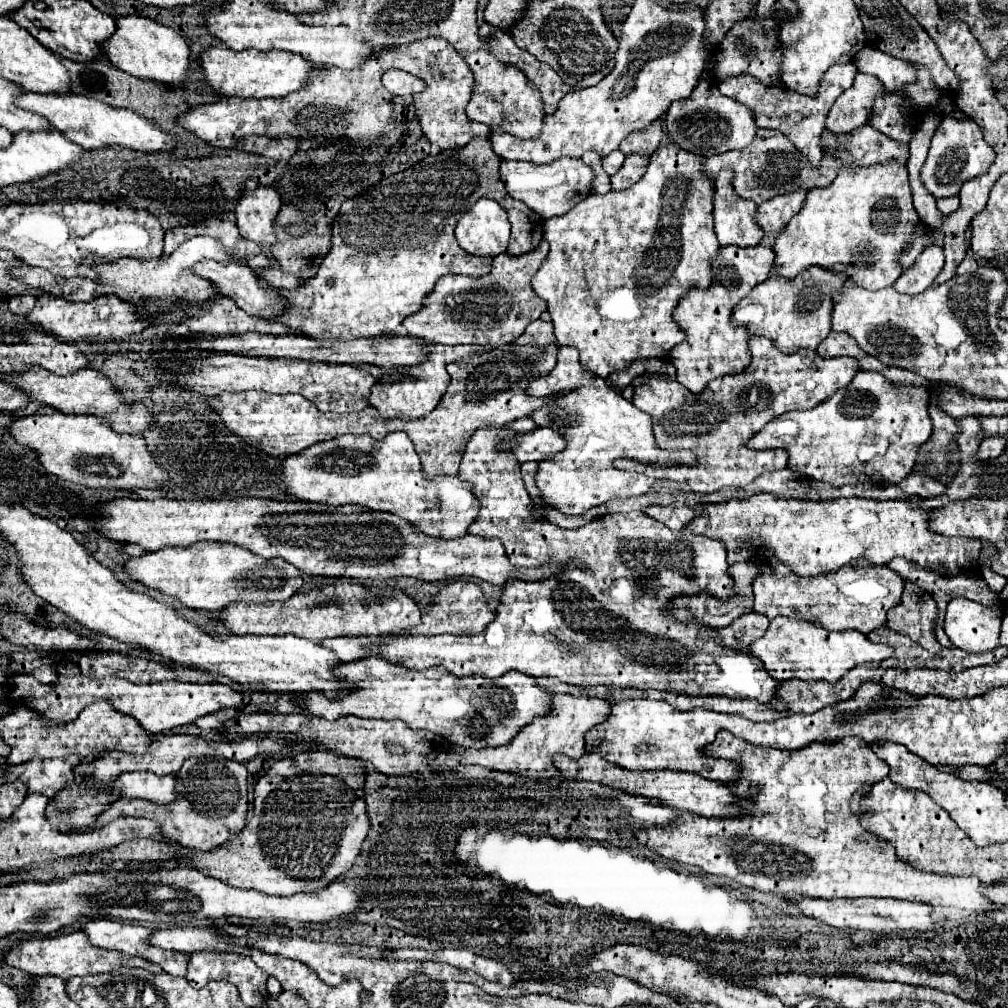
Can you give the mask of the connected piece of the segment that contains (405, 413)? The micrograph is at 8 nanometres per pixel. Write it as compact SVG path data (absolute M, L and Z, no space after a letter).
M432 344L430 356L422 366L416 366L414 370L390 370L390 374L408 372L414 376L414 380L396 380L394 384L376 384L370 396L370 406L374 406L382 418L422 418L430 414L436 404L440 402L440 396L446 392L450 383L450 376L446 371L446 365L452 360L458 360L462 356L472 356L474 352L486 352L490 348L474 348L474 346L446 346L446 344Z

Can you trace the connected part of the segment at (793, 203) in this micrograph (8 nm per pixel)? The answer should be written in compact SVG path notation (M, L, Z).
M800 190L798 194L784 194L778 198L770 198L768 202L762 202L758 206L758 212L754 216L756 224L766 232L766 234L778 234L790 218L802 208L806 190Z

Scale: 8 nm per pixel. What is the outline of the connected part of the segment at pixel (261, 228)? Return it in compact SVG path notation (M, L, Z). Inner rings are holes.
M258 186L248 190L236 206L236 224L242 238L250 238L258 244L274 244L274 222L282 202L274 188Z

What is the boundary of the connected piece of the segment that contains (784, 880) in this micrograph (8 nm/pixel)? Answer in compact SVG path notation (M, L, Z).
M718 732L716 742L706 748L708 756L734 760L742 766L744 774L734 782L734 790L740 796L740 806L752 814L752 818L736 820L718 820L704 816L690 816L684 812L672 828L652 828L638 830L636 836L642 844L652 848L656 854L676 860L682 864L698 866L708 874L728 876L742 886L756 888L760 892L770 892L776 896L794 896L794 898L896 898L910 902L926 902L932 906L950 906L962 910L998 910L1000 906L988 900L982 892L986 888L976 876L962 878L952 874L924 872L914 868L910 862L904 862L896 856L894 844L878 838L866 830L860 818L850 810L850 800L854 792L870 790L876 778L888 776L888 766L882 762L872 748L862 746L858 738L846 738L838 744L820 744L812 742L800 750L776 750L768 746L756 746L746 740L736 738L730 732Z

